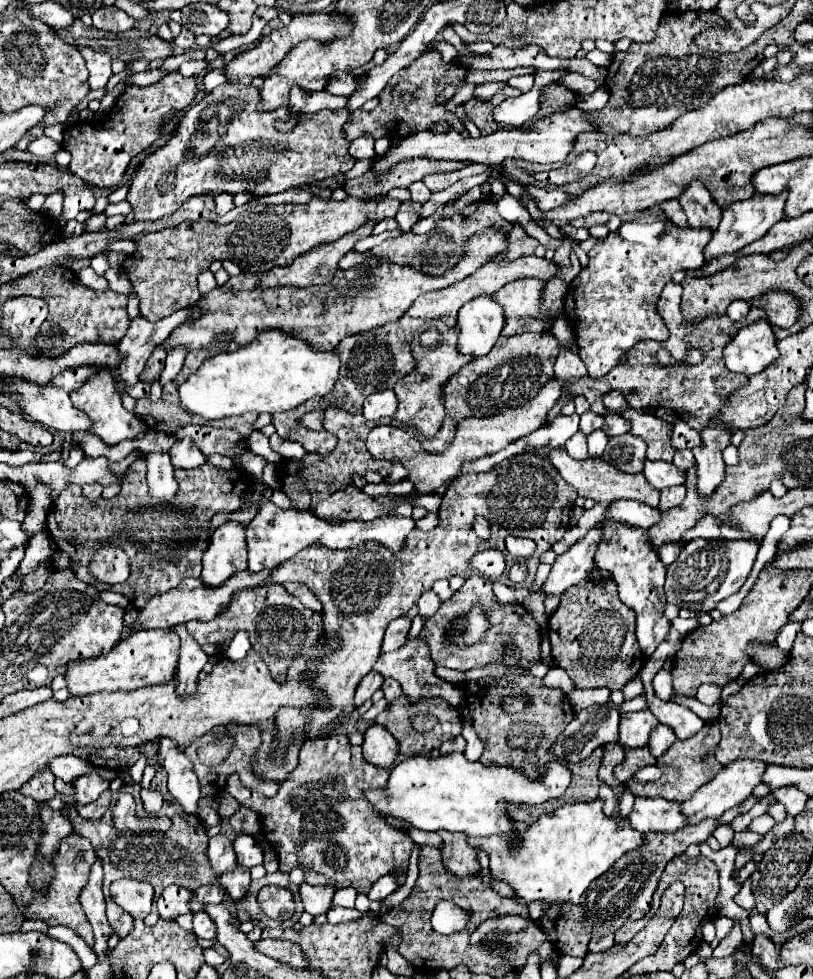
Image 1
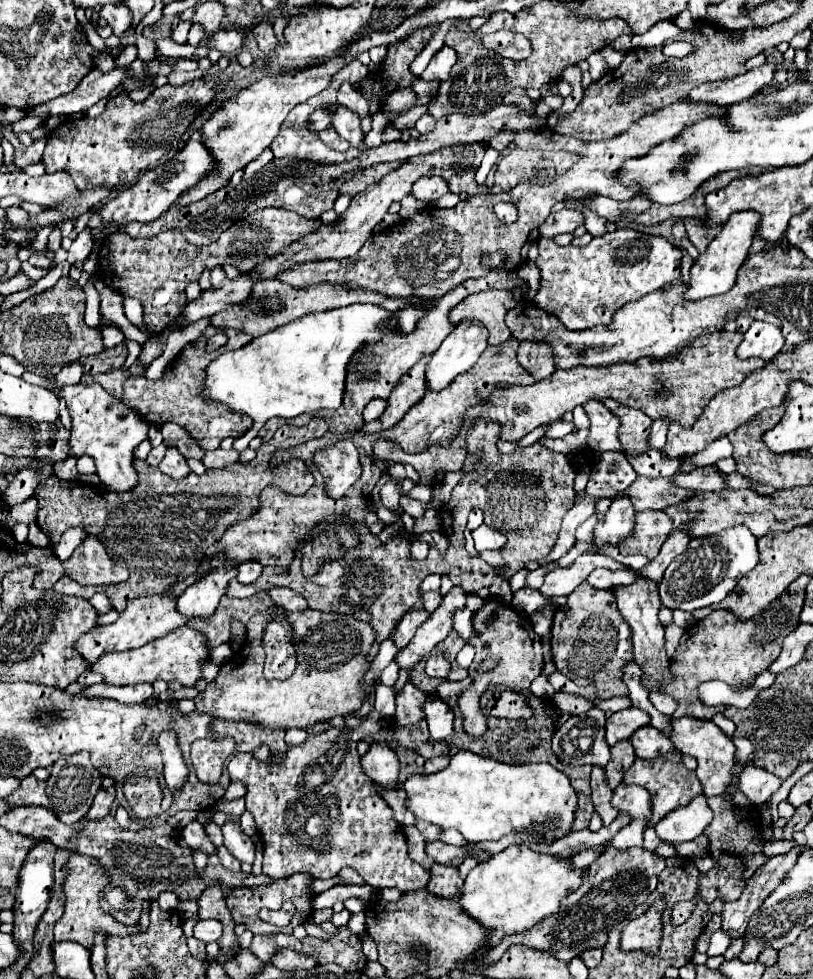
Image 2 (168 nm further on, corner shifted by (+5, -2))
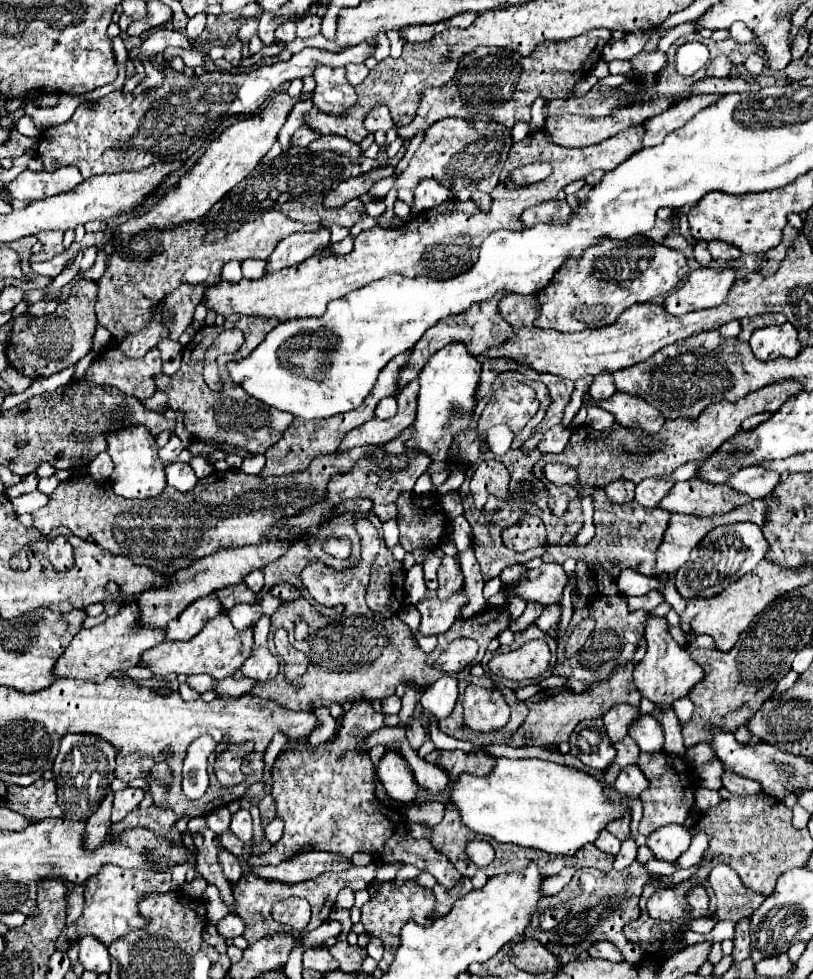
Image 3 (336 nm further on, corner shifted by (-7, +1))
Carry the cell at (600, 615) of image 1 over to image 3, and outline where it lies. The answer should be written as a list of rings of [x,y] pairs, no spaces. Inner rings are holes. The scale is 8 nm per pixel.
[[[592,596],[588,602],[588,608],[590,608],[590,618],[596,620],[596,628],[592,630],[590,638],[586,640],[586,644],[580,648],[580,652],[574,658],[570,658],[570,660],[558,658],[556,666],[552,668],[554,674],[566,676],[570,680],[572,692],[578,692],[578,694],[590,690],[592,684],[606,682],[618,666],[632,660],[634,652],[638,650],[638,646],[644,638],[646,612],[642,612],[642,610],[632,612],[628,608],[628,602],[624,596],[610,598],[608,602],[604,602],[600,596]]]

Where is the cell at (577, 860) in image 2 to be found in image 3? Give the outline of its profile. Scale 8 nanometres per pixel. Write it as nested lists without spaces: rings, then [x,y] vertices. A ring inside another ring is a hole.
[[[566,866],[566,868],[562,868],[562,872],[558,872],[556,876],[546,878],[544,884],[542,884],[542,892],[544,892],[544,894],[558,894],[558,892],[570,882],[570,878],[574,876],[576,870],[578,870],[576,866]]]

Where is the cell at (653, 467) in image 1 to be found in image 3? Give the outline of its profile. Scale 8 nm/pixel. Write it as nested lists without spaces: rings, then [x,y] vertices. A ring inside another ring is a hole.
[[[748,466],[748,468],[740,468],[736,474],[732,474],[726,480],[726,484],[732,490],[748,494],[750,498],[764,498],[770,494],[770,490],[774,490],[774,486],[778,484],[778,478],[780,478],[780,474],[776,474],[776,472]]]

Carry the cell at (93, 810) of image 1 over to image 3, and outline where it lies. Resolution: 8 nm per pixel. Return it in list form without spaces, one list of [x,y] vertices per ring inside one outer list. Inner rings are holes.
[[[124,788],[120,792],[114,792],[114,804],[112,804],[112,822],[120,822],[130,810],[134,810],[140,800],[144,798],[144,788]]]

